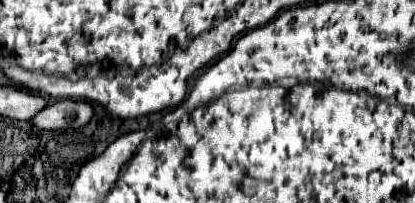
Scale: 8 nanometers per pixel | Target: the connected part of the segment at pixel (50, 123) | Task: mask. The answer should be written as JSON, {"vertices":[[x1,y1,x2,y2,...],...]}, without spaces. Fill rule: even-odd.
{"vertices":[[64,99,50,103,46,109,42,109,42,113,32,119,32,123,38,129,76,129,90,123,92,117,94,109,90,103]]}

